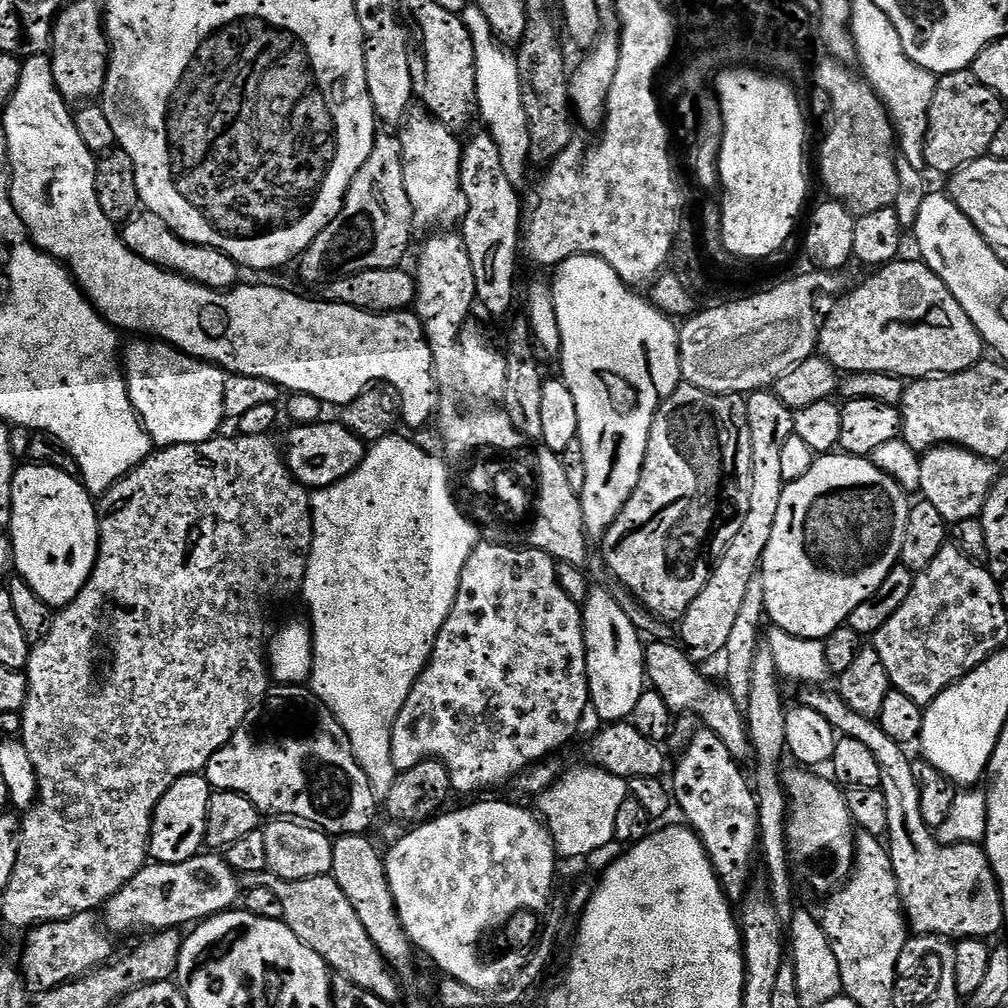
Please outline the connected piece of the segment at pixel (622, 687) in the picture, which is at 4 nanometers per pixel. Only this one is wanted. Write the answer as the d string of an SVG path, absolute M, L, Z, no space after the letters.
M593 587L582 605L584 614L584 641L586 642L586 662L588 663L588 694L590 708L604 719L604 722L620 722L635 708L638 688L636 688L636 666L638 670L638 650L636 643L642 640L634 622L626 618L626 610L617 602L615 595L604 588Z

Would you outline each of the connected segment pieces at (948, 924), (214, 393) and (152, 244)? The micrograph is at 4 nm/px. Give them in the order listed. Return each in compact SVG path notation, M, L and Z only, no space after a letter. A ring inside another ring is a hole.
M812 686L801 691L804 693L799 703L810 710L818 710L840 736L866 742L870 754L874 754L878 762L880 789L886 798L886 847L894 866L894 878L898 878L909 929L917 936L942 936L953 941L987 941L988 936L998 935L1006 909L1002 906L1000 887L983 847L980 844L940 844L933 829L928 828L922 818L918 782L912 769L913 757L904 753L907 752L905 745L894 742L876 720L862 718L862 714L850 710L839 691L824 690Z
M136 338L132 345L125 347L122 352L122 371L124 380L128 384L128 393L130 394L130 402L134 406L134 410L140 416L140 422L144 426L144 431L148 433L148 437L157 449L173 448L179 444L201 444L207 440L213 439L221 431L220 423L225 423L224 407L222 406L222 394L226 394L226 382L228 376L223 368L219 368L217 364L208 364L204 360L194 358L190 354L178 351L173 344L163 343L155 338Z
M141 210L135 216L125 220L122 225L122 235L124 245L134 254L138 254L154 266L165 268L167 272L174 272L177 276L193 280L195 284L201 284L207 288L227 290L237 287L238 281L241 279L241 277L239 278L241 269L236 261L231 260L225 252L183 240L166 221L158 218L158 214L153 212Z

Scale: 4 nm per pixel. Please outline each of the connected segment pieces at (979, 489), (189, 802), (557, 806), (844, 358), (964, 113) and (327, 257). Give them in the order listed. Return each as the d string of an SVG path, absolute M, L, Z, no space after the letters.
M942 444L923 453L920 465L922 482L919 495L929 500L938 510L938 514L942 514L942 518L952 526L979 517L986 506L986 498L998 479L997 465L993 461L965 448L957 448L955 444Z
M203 774L183 776L166 790L152 812L152 825L148 835L148 854L155 863L177 864L201 855L207 838L207 812L214 793Z
M591 762L580 764L569 772L561 771L556 781L538 797L538 815L548 827L548 833L561 861L580 860L600 852L615 841L614 821L622 802L629 800L629 781L610 774Z
M897 258L871 273L865 284L860 284L836 308L836 317L829 328L820 333L819 355L825 357L841 373L885 372L901 378L927 378L952 376L980 363L986 345L980 331L970 322L966 310L950 294L938 274L928 269L919 258Z
M970 70L948 72L939 77L930 102L928 133L925 136L924 150L927 167L933 172L941 172L944 178L962 170L967 164L983 160L991 153L994 136L1006 119L1005 101L994 94Z
M377 135L374 146L370 150L370 158L362 162L362 170L354 174L354 182L350 182L348 193L344 195L342 210L314 238L314 242L304 255L299 257L300 276L308 284L323 286L337 276L349 276L371 268L394 268L401 263L400 259L408 252L408 243L412 240L414 225L410 198L406 198L406 178L402 162L402 146L399 135Z

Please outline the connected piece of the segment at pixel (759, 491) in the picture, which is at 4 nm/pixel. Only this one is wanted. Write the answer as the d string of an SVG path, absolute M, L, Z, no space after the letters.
M772 390L751 393L747 397L747 402L746 418L750 422L750 458L752 459L750 498L754 502L770 500L769 504L761 506L761 513L758 508L758 510L746 514L746 518L742 522L742 530L738 530L738 534L734 534L734 538L726 546L726 550L720 555L715 567L712 569L706 586L702 586L698 598L694 598L694 602L690 604L689 610L680 621L678 636L681 636L681 645L686 649L687 656L693 662L708 660L711 656L716 655L719 657L723 653L726 642L730 638L731 629L735 625L735 619L738 618L739 607L744 603L746 590L748 590L752 579L757 577L760 562L766 554L766 546L770 546L770 533L774 530L774 518L778 518L778 502L782 502L782 490L786 483L786 475L784 476L784 447L787 446L788 440L791 441L791 438L795 435L793 430L795 413L783 404L776 397L775 391Z

